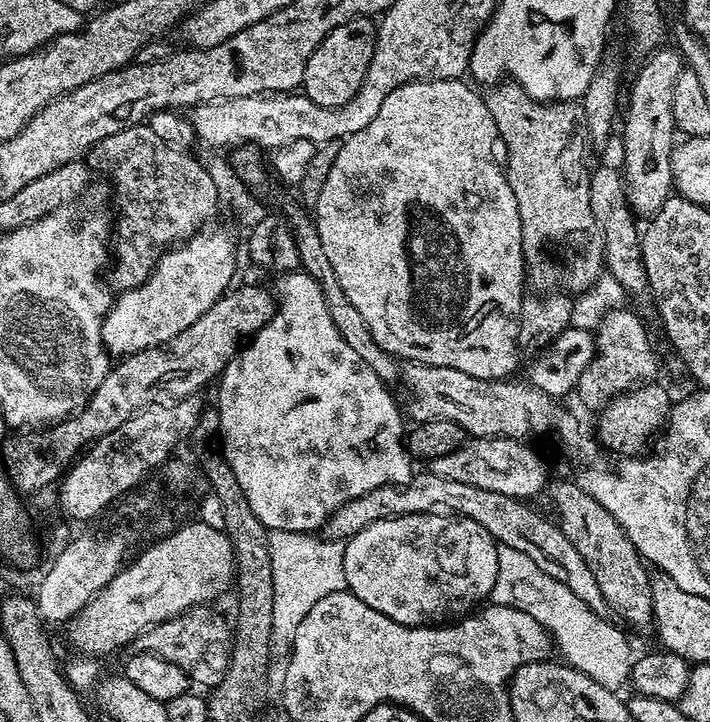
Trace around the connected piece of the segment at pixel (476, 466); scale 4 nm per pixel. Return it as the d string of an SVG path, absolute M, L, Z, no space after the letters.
M484 437L465 439L465 442L452 453L429 461L428 470L436 474L444 472L444 478L450 479L452 472L456 472L458 482L472 484L516 499L532 500L540 490L542 492L547 487L546 478L549 471L547 461L536 464L536 460L532 460L534 448L524 452L524 446L516 448L516 442L508 444L508 437L500 437L500 444L496 444L496 456L488 456L488 448L492 448L492 444L484 444Z

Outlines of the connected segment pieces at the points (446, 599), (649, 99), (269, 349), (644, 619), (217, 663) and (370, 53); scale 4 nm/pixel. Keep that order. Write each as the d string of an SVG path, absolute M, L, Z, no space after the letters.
M440 510L406 514L405 516L379 520L370 526L366 526L366 530L358 530L358 534L351 536L345 546L345 572L347 591L353 592L358 598L362 598L362 602L366 602L366 606L370 606L370 610L378 610L382 614L386 614L386 618L394 618L394 622L402 622L406 626L414 626L415 628L440 626L445 622L452 622L457 618L469 615L477 605L491 597L494 578L498 578L498 545L485 528L478 526L478 522L474 522L465 516L445 514Z
M665 46L659 47L647 55L649 56L648 60L640 68L640 84L633 86L632 93L630 93L629 96L627 93L626 104L628 100L628 114L625 118L623 115L622 118L622 124L624 120L624 168L622 167L622 175L624 178L624 186L628 194L628 205L632 207L633 213L640 218L651 218L655 216L658 210L662 210L662 206L666 203L666 201L668 201L669 196L673 195L674 192L674 185L672 183L672 150L674 145L677 143L678 133L676 131L676 123L674 122L673 94L674 85L678 80L678 74L684 69L684 61L678 50L671 47L668 47L669 49L664 47Z
M303 270L285 272L277 280L280 280L276 284L276 296L280 299L280 305L278 303L275 305L270 322L262 326L262 330L258 330L250 342L241 347L218 377L218 385L220 384L218 444L223 451L224 461L228 463L230 470L234 470L234 478L238 478L238 486L242 486L242 493L245 494L259 522L267 529L315 533L324 521L332 517L334 510L346 506L346 502L362 498L362 494L378 487L408 484L414 473L412 467L414 460L406 447L405 417L402 415L401 405L399 408L395 398L388 393L389 385L380 380L378 374L374 374L374 370L370 370L370 366L366 366L366 362L362 362L362 358L358 358L358 353L342 339L342 334L338 334L338 326L334 326L330 310L326 310L326 302L318 282L314 282L314 278L310 278L310 274Z
M560 480L556 485L552 484L546 494L556 506L554 514L558 525L573 543L574 550L582 555L609 611L632 628L649 629L653 614L652 576L643 557L618 526L617 520L592 495L586 494L579 483Z
M201 606L191 608L188 612L178 614L166 622L158 622L150 626L134 641L135 651L149 652L158 658L166 658L166 662L174 662L178 670L187 674L193 685L204 690L218 686L227 672L231 662L233 629L215 612L215 607Z
M360 16L357 20L347 20L342 26L330 30L330 34L326 34L326 38L318 46L318 50L310 54L310 62L306 62L303 95L318 102L318 106L327 108L350 102L350 98L358 94L366 78L366 70L370 70L370 58L374 58L377 31L377 25L366 16Z

